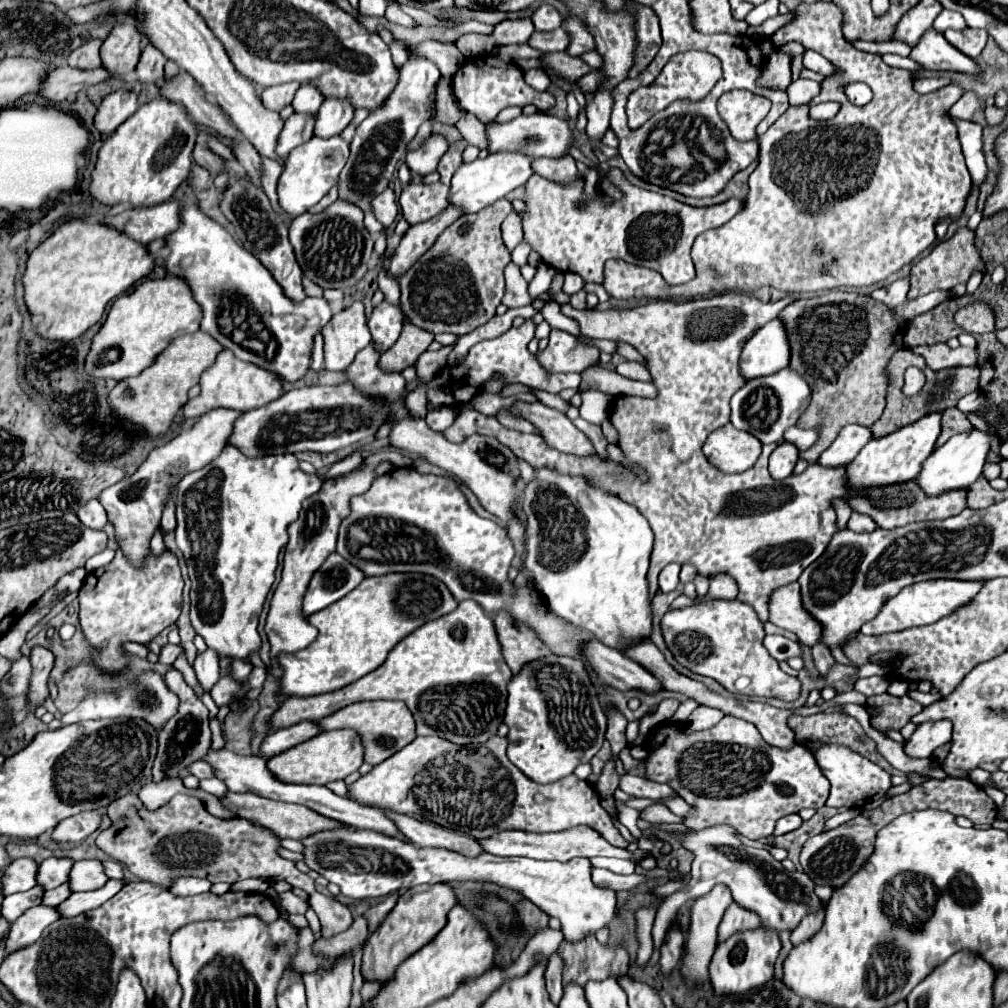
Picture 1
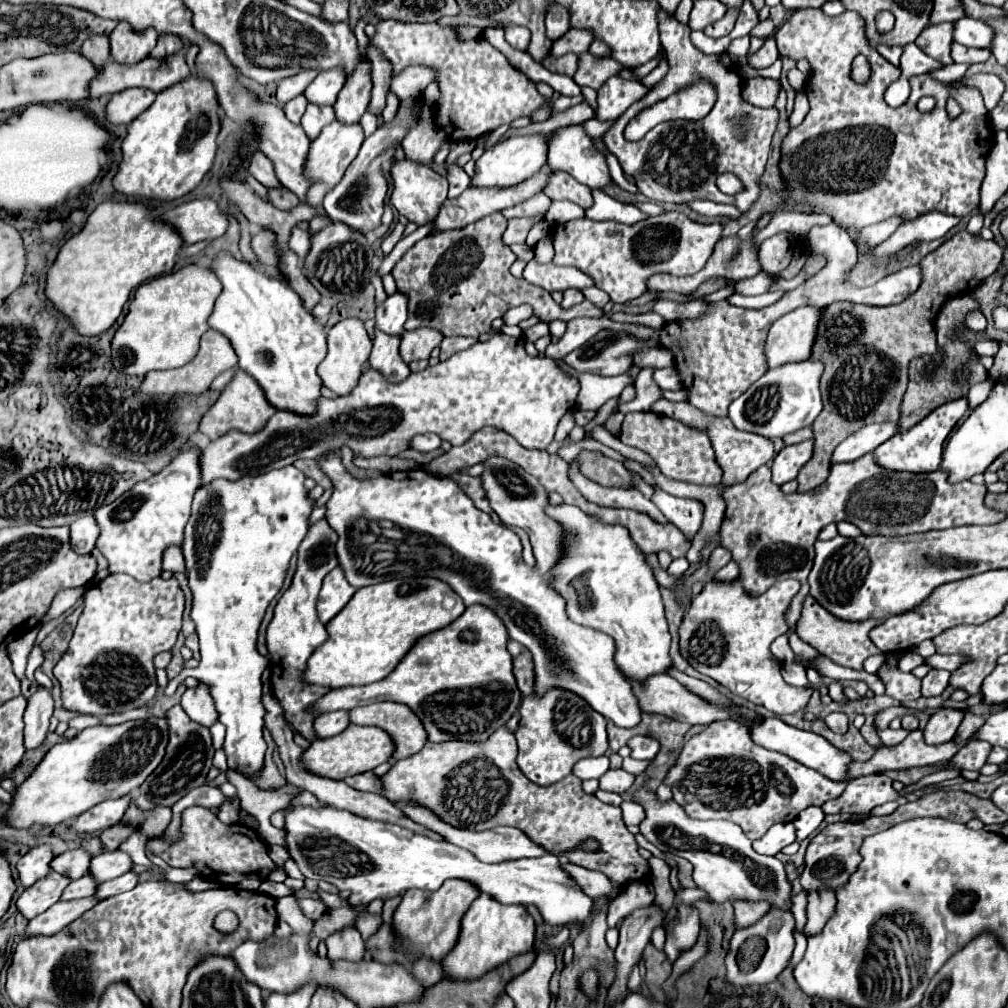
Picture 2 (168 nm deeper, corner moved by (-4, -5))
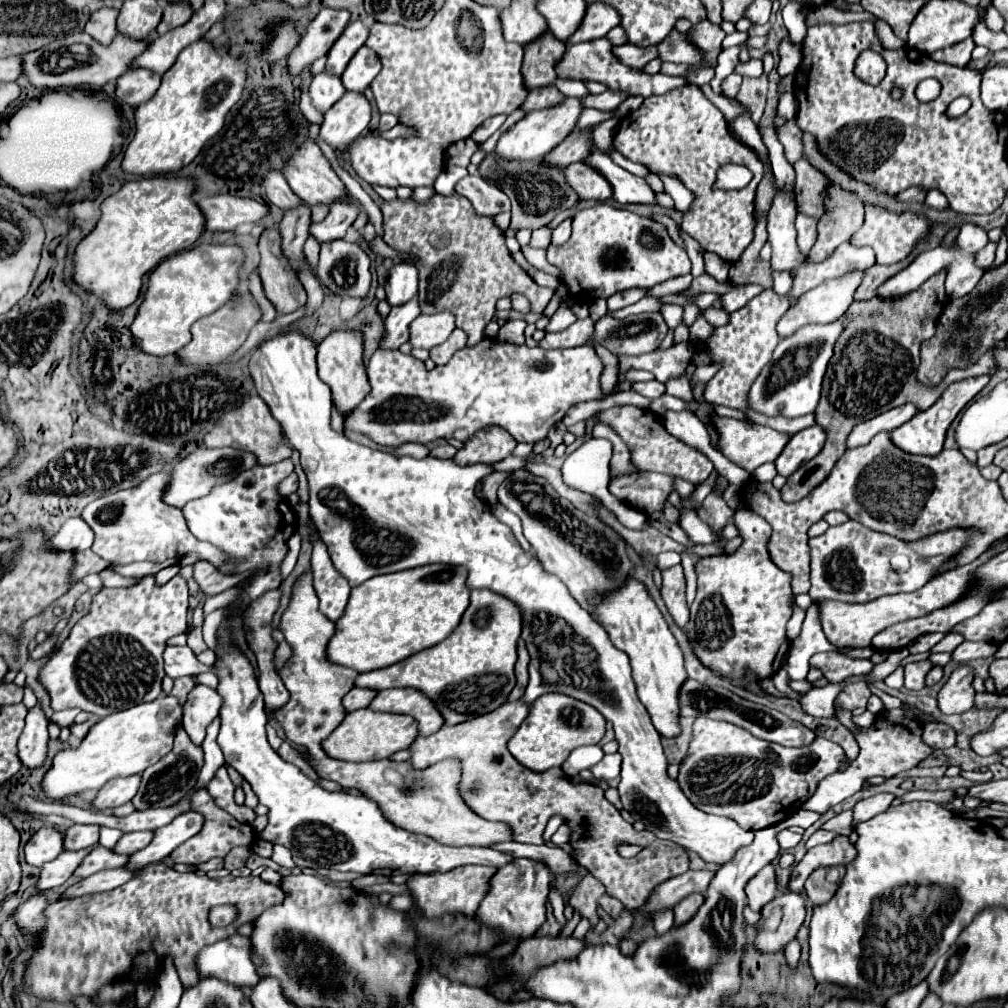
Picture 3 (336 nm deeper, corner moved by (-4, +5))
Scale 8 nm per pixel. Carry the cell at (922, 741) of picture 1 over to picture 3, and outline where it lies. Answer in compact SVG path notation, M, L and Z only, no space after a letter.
M961 663L951 673L951 677L941 687L939 697L937 697L939 699L939 709L945 715L965 713L967 709L973 707L973 697L975 697L973 677L975 677L975 669L967 663Z

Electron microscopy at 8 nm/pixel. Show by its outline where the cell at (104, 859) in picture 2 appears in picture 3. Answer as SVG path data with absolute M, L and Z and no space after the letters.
M137 831L137 833L127 833L119 839L119 843L113 847L117 853L133 855L135 851L147 847L153 839L153 831Z

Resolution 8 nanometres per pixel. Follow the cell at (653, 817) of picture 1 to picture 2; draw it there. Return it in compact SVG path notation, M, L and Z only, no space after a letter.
M623 801L621 809L623 809L623 821L627 825L639 825L645 819L643 807L639 803L635 803L635 801Z

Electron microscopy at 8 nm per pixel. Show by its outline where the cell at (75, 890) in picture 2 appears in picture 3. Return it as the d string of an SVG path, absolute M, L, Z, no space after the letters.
M93 847L91 853L83 859L83 863L77 867L75 875L79 877L89 877L101 869L113 869L113 867L121 867L129 861L129 855L121 855L121 853L113 853L113 849L105 849L105 847Z

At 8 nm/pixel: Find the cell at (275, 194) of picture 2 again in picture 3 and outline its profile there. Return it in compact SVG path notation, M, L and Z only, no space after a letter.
M301 205L301 209L289 209L289 213L285 211L283 221L279 223L281 249L283 255L289 259L291 269L295 269L295 273L299 273L303 267L303 245L309 237L309 223L311 211L305 205Z

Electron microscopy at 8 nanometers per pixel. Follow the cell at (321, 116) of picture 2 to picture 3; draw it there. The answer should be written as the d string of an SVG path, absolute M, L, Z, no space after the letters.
M321 71L313 77L311 87L309 87L309 95L313 105L325 113L333 103L337 103L343 95L345 95L345 87L341 83L341 77L329 71Z

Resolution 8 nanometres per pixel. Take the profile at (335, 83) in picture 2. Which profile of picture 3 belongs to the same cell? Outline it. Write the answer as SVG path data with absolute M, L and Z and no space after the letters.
M351 21L345 31L341 33L341 37L333 43L333 47L327 53L327 71L341 75L347 67L347 63L351 61L351 57L359 51L359 47L365 45L369 35L369 27L363 25L361 21Z

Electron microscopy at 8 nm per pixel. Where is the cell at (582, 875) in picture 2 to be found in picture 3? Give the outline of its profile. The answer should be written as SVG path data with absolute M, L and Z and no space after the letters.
M505 841L505 843L491 845L491 849L501 849L503 853L509 853L513 857L531 857L531 859L543 861L555 875L569 875L577 869L569 853L553 845L525 845L517 841Z

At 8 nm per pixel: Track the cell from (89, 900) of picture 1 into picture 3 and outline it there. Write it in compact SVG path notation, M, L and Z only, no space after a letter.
M183 813L181 817L175 817L169 825L155 831L153 841L145 849L131 855L127 867L141 869L149 863L159 863L161 859L169 857L175 847L179 847L201 831L203 821L205 819L199 813Z

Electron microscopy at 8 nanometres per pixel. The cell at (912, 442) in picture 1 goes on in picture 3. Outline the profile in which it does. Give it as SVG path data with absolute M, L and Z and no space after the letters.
M979 375L979 377L969 377L969 379L963 379L963 381L949 385L945 389L945 393L929 409L919 411L911 421L901 425L897 431L891 431L891 441L899 449L913 453L913 455L939 455L943 449L943 441L945 441L949 425L959 415L959 411L989 383L989 379L991 379L989 375Z

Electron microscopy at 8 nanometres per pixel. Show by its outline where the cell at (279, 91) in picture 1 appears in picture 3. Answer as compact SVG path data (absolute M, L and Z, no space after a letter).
M321 9L319 15L307 27L305 37L299 41L299 45L289 55L289 71L299 75L305 65L327 55L331 45L337 41L337 37L347 27L349 17L351 17L349 11Z

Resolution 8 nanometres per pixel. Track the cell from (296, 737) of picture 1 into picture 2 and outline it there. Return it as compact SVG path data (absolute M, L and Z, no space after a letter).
M335 711L335 713L327 713L327 715L319 715L313 723L315 727L315 735L319 739L327 739L327 737L335 737L339 735L345 727L349 725L349 715L345 711Z

